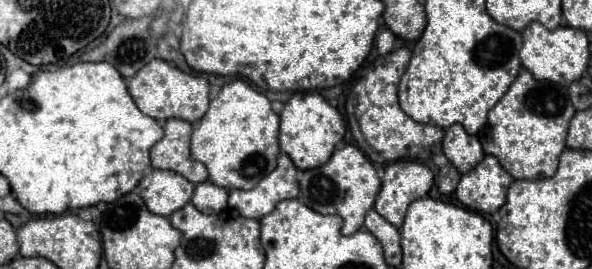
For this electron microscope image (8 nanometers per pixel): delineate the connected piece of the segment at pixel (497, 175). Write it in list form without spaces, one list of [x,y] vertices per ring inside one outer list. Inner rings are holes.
[[[485,155],[473,171],[461,175],[455,195],[463,206],[473,211],[493,213],[505,205],[511,181],[513,177],[499,165],[497,157]]]

